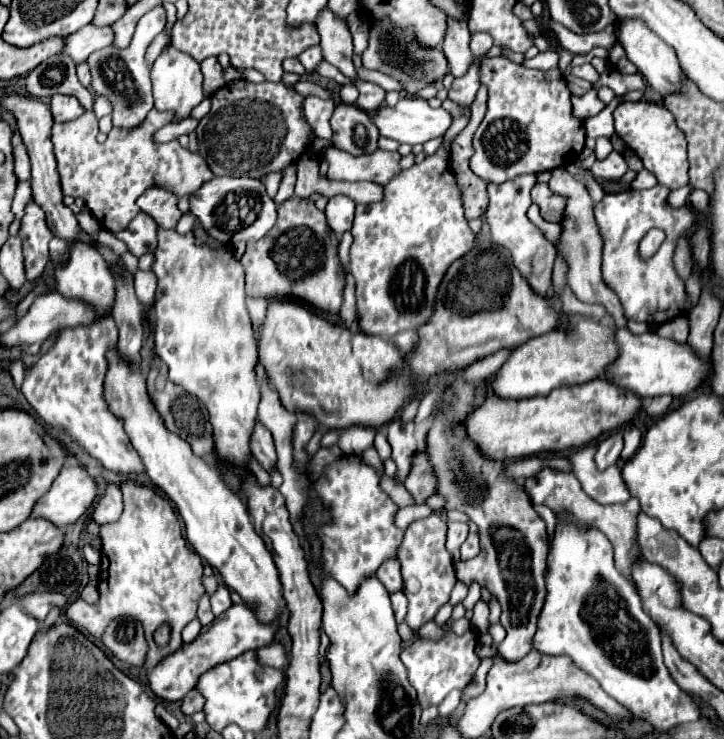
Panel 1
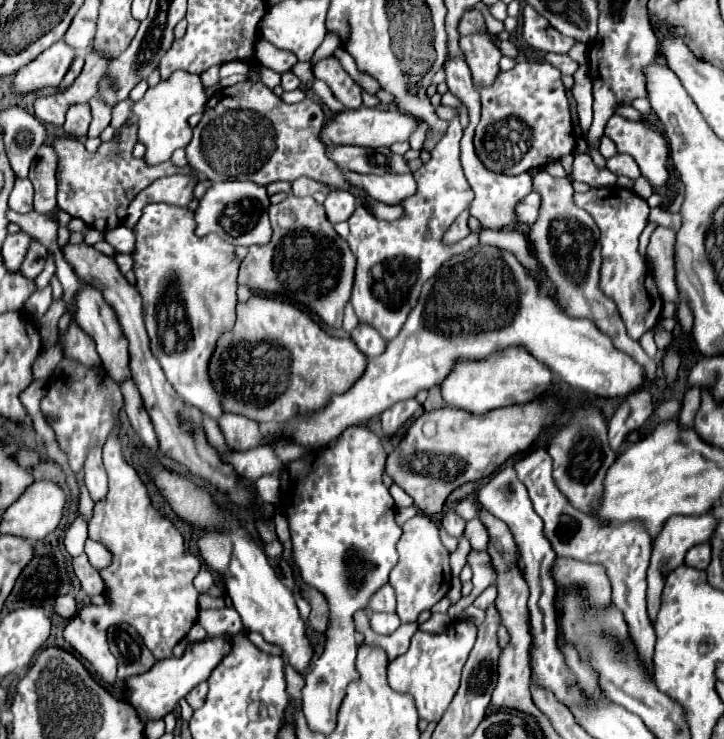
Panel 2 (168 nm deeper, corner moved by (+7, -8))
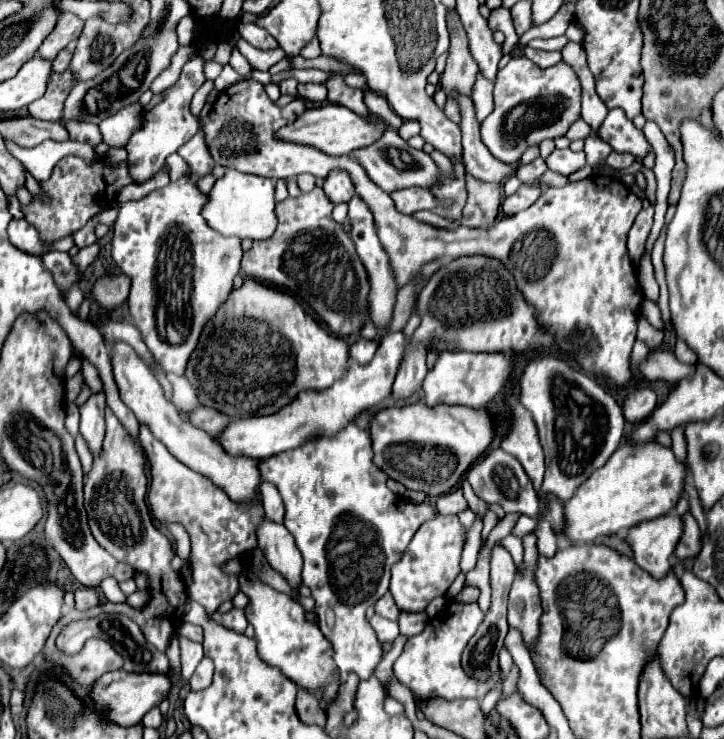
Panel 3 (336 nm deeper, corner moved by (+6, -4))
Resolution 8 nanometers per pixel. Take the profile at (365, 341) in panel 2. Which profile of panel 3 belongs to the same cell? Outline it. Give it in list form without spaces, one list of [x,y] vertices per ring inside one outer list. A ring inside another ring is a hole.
[[[359,338],[353,346],[351,346],[351,352],[349,356],[359,362],[359,364],[369,364],[369,360],[373,360],[377,352],[377,342],[375,340],[365,340],[365,338]]]

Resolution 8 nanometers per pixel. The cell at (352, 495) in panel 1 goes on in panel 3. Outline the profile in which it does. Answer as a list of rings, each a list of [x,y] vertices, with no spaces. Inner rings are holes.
[[[349,424],[333,438],[311,440],[293,452],[271,456],[259,464],[259,470],[263,480],[277,486],[285,502],[285,526],[303,554],[301,582],[311,588],[315,598],[313,612],[317,614],[323,636],[333,644],[333,658],[341,658],[339,684],[343,684],[345,676],[351,672],[355,672],[361,680],[369,678],[381,660],[381,644],[369,626],[365,612],[389,590],[391,566],[401,558],[417,528],[425,520],[433,518],[435,508],[431,508],[431,504],[425,508],[423,504],[407,502],[387,488],[385,472],[373,464],[371,436],[355,424]]]

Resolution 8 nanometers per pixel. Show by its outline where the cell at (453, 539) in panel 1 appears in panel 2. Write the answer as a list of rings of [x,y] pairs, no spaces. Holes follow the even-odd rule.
[[[452,508],[446,510],[440,520],[442,520],[444,530],[446,530],[450,536],[456,536],[456,538],[462,536],[462,532],[464,532],[464,528],[466,528],[466,520],[464,520],[462,516],[458,516]]]

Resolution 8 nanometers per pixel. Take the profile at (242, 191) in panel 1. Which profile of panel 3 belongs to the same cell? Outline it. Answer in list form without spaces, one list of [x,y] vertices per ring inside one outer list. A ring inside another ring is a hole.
[[[229,170],[213,184],[209,192],[209,200],[201,214],[213,230],[225,236],[265,240],[273,236],[277,228],[277,218],[275,218],[273,208],[275,208],[275,188],[271,180],[259,178],[253,174],[241,174],[237,170]]]

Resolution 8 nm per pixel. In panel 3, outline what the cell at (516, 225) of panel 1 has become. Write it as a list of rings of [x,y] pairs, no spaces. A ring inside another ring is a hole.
[[[449,96],[457,100],[459,112],[461,112],[461,132],[463,132],[463,164],[469,176],[481,180],[481,182],[495,182],[503,184],[507,178],[515,176],[517,168],[509,164],[501,164],[501,160],[495,160],[485,148],[485,144],[479,138],[479,124],[477,116],[473,112],[473,100],[467,96]]]

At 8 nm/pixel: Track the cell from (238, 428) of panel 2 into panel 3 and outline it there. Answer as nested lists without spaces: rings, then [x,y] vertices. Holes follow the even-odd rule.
[[[197,408],[191,412],[191,424],[205,430],[209,436],[219,436],[223,432],[223,428],[227,428],[227,424],[231,422],[231,418],[227,414],[217,412],[215,408]]]

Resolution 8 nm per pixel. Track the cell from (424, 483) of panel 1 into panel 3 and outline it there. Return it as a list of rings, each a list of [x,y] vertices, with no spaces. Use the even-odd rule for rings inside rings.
[[[411,404],[403,408],[385,408],[375,414],[371,420],[371,438],[373,438],[373,462],[393,480],[401,482],[405,488],[423,490],[427,496],[447,494],[459,484],[463,474],[477,462],[495,438],[495,420],[485,408],[465,408],[465,406],[437,406],[429,408],[427,404]]]

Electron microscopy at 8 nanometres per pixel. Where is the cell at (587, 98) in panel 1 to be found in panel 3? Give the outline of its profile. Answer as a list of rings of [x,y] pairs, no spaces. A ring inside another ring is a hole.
[[[593,134],[585,138],[585,154],[587,154],[587,164],[589,166],[595,166],[595,164],[603,162],[609,156],[609,152],[611,152],[611,148],[609,148],[609,144],[605,144],[605,140],[601,140]]]

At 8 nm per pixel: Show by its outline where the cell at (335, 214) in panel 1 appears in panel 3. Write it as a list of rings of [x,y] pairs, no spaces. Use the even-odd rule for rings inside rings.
[[[331,172],[325,180],[323,186],[325,194],[329,196],[329,200],[333,204],[341,204],[341,202],[349,202],[355,196],[355,188],[351,178],[345,172]]]

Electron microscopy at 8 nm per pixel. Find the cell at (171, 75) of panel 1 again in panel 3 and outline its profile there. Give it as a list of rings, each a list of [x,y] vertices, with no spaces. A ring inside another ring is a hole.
[[[203,56],[191,58],[185,64],[179,80],[173,84],[173,88],[167,88],[163,92],[163,100],[145,112],[145,120],[143,120],[143,126],[139,128],[139,132],[135,132],[129,138],[129,144],[125,146],[129,152],[127,162],[129,162],[131,176],[139,184],[147,182],[151,176],[155,176],[163,168],[165,158],[171,156],[173,152],[177,152],[179,146],[189,142],[195,136],[195,132],[199,130],[199,120],[197,120],[197,116],[191,114],[191,98],[193,98],[193,92],[197,92],[197,88],[205,82],[203,64],[205,64]]]

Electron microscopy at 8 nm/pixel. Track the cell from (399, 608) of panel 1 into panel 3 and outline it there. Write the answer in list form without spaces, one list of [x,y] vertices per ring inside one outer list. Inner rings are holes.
[[[375,614],[369,622],[371,622],[371,628],[375,630],[379,642],[393,642],[393,640],[399,636],[399,626],[397,626],[397,622],[385,620],[385,618],[377,616],[377,614]]]

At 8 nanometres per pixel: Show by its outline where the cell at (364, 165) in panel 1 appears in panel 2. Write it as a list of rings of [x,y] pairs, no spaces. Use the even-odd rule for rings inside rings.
[[[346,172],[352,184],[360,184],[374,200],[384,204],[402,204],[406,198],[416,194],[416,180],[408,176],[360,176],[358,172]]]

